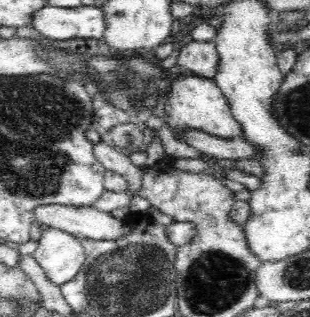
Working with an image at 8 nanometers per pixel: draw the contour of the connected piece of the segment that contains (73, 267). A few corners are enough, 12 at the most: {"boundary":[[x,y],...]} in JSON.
{"boundary":[[57,228],[43,231],[32,256],[53,285],[80,272],[85,250]]}

